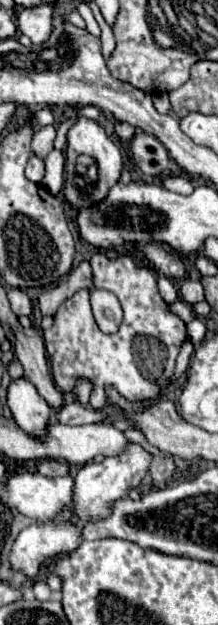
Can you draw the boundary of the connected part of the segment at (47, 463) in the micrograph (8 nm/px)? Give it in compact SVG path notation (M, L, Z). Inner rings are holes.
M45 459L39 465L39 473L47 475L47 477L59 477L59 475L69 475L71 467L69 467L69 463L63 463L57 459Z

